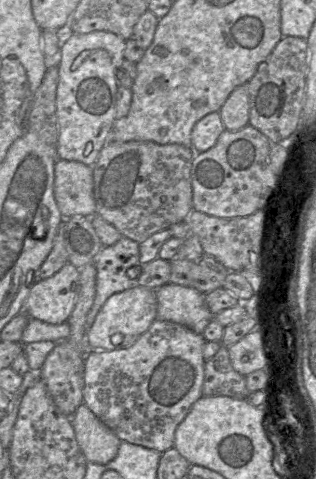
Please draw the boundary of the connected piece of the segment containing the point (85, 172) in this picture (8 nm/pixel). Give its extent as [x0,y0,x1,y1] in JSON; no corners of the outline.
[53,159,96,218]

